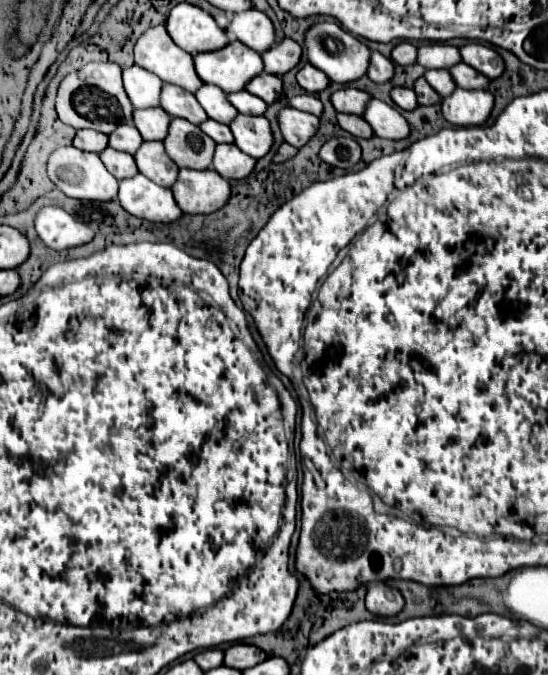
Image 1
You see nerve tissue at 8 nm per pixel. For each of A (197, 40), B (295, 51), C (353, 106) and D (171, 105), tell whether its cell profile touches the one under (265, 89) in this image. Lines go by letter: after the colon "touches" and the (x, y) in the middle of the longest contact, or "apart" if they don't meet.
A: apart
B: touches (271, 73)
C: apart
D: apart

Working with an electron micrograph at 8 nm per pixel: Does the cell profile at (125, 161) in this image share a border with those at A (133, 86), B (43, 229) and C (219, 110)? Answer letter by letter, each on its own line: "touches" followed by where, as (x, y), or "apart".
A: apart
B: apart
C: apart

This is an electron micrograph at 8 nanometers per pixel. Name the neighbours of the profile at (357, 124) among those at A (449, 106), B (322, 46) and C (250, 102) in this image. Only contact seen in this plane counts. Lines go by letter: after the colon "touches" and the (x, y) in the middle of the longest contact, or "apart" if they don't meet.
A: apart
B: apart
C: apart

